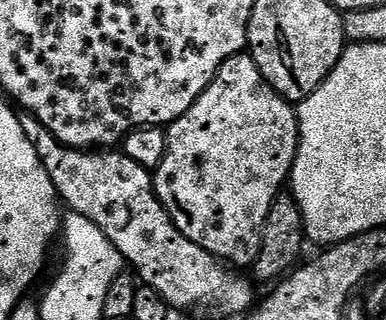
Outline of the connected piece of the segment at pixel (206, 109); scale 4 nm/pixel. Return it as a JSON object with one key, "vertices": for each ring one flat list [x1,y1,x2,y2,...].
{"vertices":[[241,52,235,54,221,64,220,71,212,78,212,83,202,92,202,96,198,96,198,100,194,100,191,108,177,122,173,122,167,127,166,152,154,171,156,199,164,205,170,220,176,225,178,232,182,232,182,236,186,236,186,240,198,244,198,248,210,252,215,258,220,259,221,262,231,264,233,267,251,267,255,263,260,251,260,233,264,227,264,217,272,201,276,199,277,194,281,193,282,187,289,181,292,162,295,160,297,142,299,140,296,112,297,107,293,103,289,102,287,98,283,98,269,82,265,82,258,64,254,64,251,53]]}

